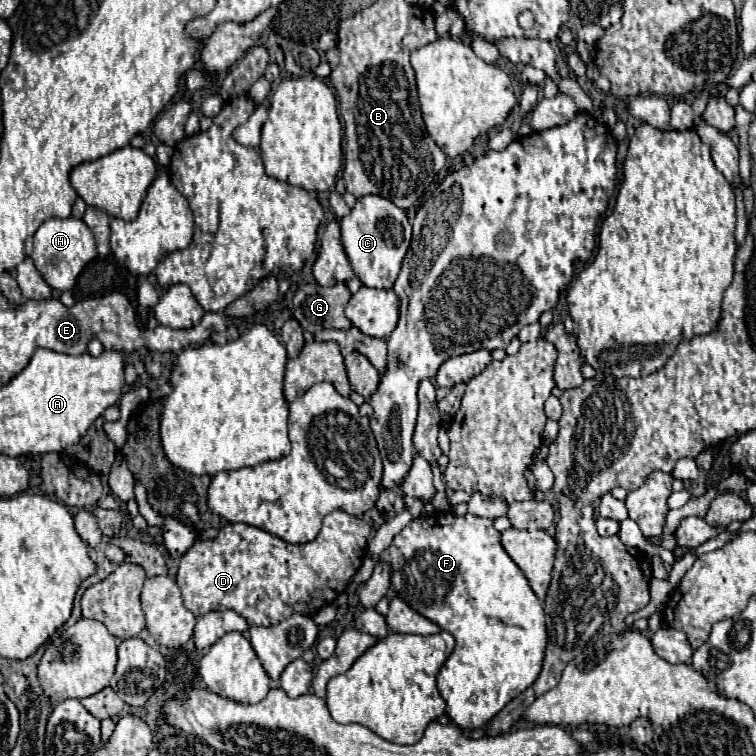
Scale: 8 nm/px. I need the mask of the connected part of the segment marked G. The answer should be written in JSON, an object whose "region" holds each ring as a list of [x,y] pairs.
{"region":[[[309,283],[295,293],[293,315],[301,327],[311,333],[321,329],[349,329],[351,321],[343,313],[349,297],[351,293],[345,283],[337,283],[333,287]]]}

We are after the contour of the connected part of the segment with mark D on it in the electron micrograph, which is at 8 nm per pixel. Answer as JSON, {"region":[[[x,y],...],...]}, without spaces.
{"region":[[[333,511],[323,519],[323,527],[319,535],[303,545],[291,545],[263,529],[245,525],[245,523],[229,523],[219,529],[219,535],[211,541],[197,541],[181,559],[177,571],[177,585],[181,589],[181,597],[185,607],[195,615],[201,617],[209,611],[219,609],[233,609],[243,615],[249,625],[273,625],[281,619],[287,619],[293,613],[301,615],[315,615],[319,607],[329,605],[335,601],[337,595],[345,591],[353,575],[363,563],[367,551],[371,527],[345,511]]]}

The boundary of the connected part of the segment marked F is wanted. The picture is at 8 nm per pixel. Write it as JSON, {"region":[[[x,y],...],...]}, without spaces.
{"region":[[[453,513],[417,517],[393,537],[391,545],[379,555],[379,561],[391,565],[391,587],[397,595],[419,615],[451,633],[457,641],[455,651],[437,675],[437,687],[453,723],[461,729],[479,729],[511,699],[533,685],[541,673],[547,647],[545,613],[521,569],[503,549],[501,533],[493,527],[493,519],[475,517],[471,513],[463,517]]]}

